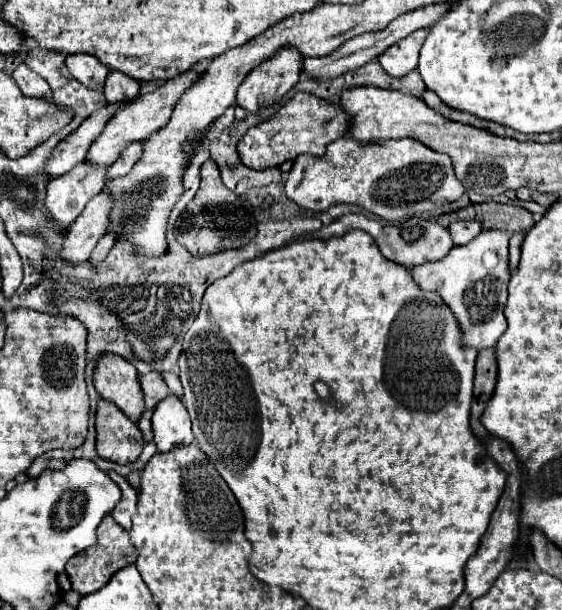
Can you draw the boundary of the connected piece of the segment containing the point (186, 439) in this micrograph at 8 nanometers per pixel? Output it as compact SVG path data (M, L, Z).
M168 396L156 406L152 414L152 430L158 452L170 452L176 446L196 444L188 412L176 396Z

